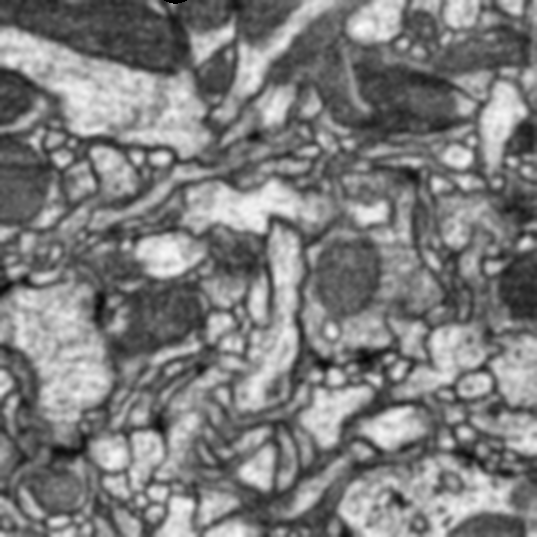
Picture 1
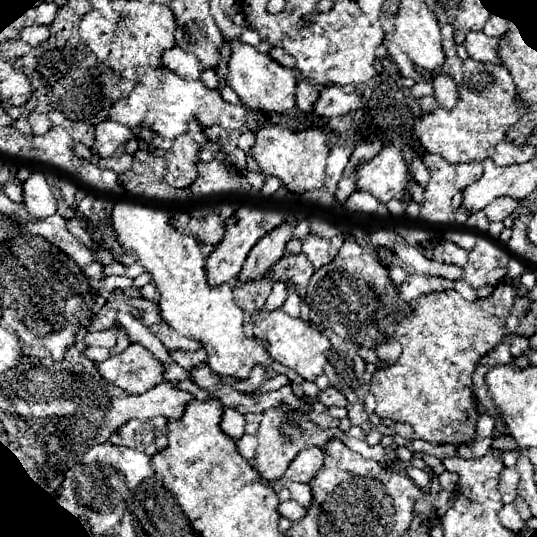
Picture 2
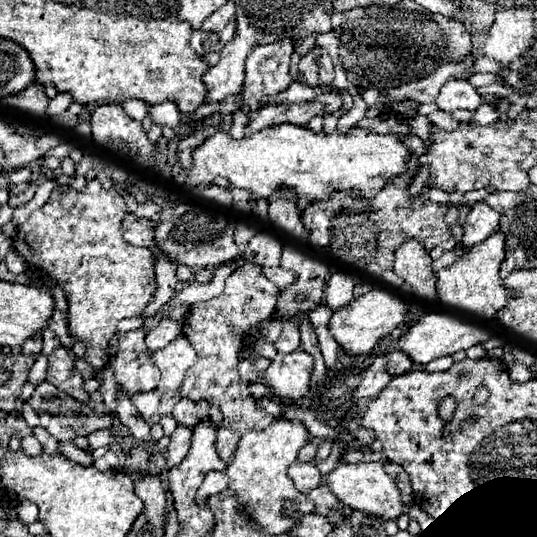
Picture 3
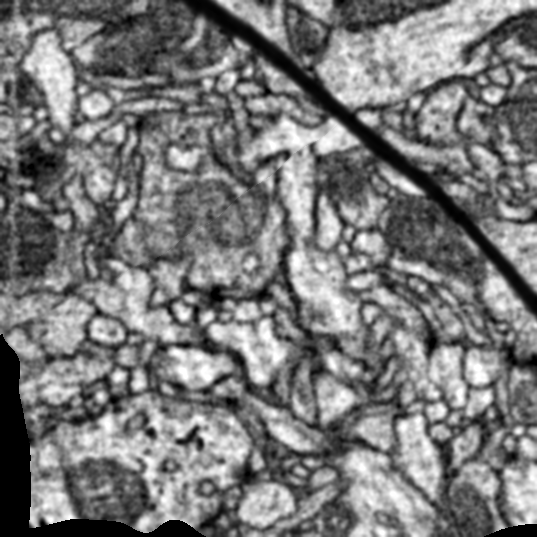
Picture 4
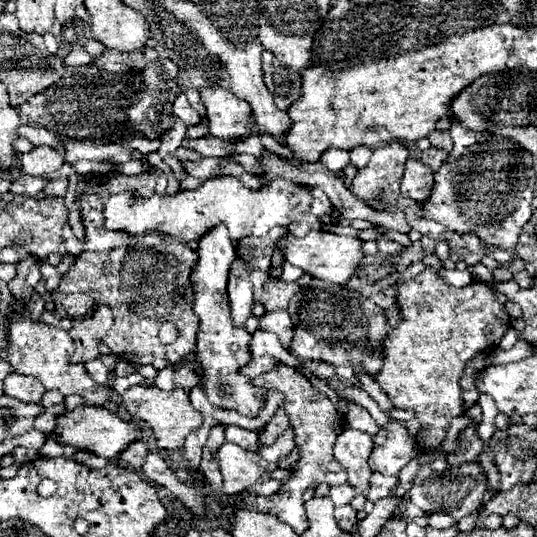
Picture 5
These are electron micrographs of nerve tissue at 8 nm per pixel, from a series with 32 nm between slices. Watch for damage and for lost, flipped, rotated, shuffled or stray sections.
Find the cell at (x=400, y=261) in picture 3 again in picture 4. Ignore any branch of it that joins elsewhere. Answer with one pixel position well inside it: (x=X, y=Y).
(x=169, y=277)

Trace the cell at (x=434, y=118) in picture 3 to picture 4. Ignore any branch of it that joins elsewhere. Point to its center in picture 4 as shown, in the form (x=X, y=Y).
(x=117, y=135)

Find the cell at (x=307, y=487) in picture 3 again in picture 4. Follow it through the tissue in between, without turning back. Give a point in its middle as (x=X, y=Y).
(x=326, y=475)

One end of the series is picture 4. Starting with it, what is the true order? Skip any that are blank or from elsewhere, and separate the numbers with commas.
4, 1, 5, 2, 3

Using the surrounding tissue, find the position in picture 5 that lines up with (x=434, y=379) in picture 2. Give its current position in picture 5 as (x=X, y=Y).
(x=440, y=333)

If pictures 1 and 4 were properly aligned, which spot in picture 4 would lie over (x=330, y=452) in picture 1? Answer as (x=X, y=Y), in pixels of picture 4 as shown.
(x=257, y=386)

